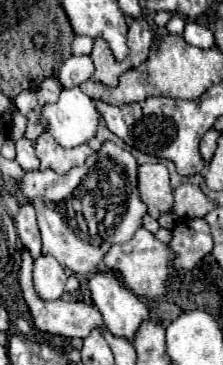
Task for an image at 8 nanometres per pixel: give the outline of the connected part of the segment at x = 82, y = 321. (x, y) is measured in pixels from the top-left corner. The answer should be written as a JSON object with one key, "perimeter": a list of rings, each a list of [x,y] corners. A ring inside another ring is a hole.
{"perimeter":[[[28,248],[22,250],[22,266],[20,266],[20,274],[18,274],[18,282],[20,282],[20,288],[22,288],[22,294],[24,294],[24,300],[30,308],[30,314],[34,318],[34,324],[38,330],[42,332],[50,332],[50,334],[58,334],[58,336],[66,336],[66,338],[86,338],[90,334],[92,328],[96,326],[102,326],[102,316],[98,312],[96,306],[92,304],[86,304],[86,302],[68,302],[68,300],[52,300],[52,302],[44,302],[36,290],[34,290],[33,284],[33,267],[34,258],[32,254],[28,252]]]}

